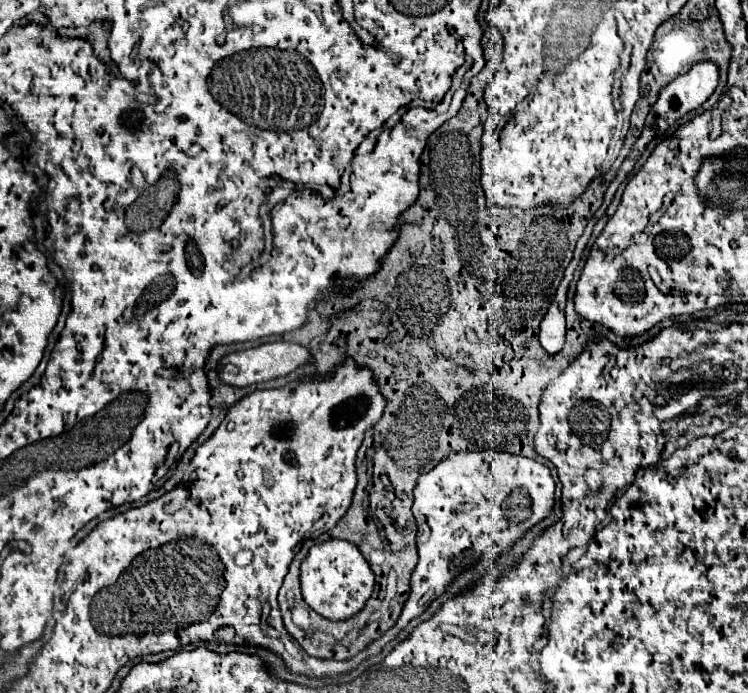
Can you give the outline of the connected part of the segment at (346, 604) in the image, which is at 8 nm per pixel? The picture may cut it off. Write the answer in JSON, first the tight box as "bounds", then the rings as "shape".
{"bounds":[300,540,374,620],"shape":[[[328,540],[324,544],[314,544],[300,564],[300,588],[304,602],[320,616],[344,620],[364,608],[374,588],[374,572],[358,546],[344,540]]]}

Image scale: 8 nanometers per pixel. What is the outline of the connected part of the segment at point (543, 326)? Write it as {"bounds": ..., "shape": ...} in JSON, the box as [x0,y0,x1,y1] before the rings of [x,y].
{"bounds":[540,308,566,354],"shape":[[[550,308],[542,322],[540,322],[540,344],[546,352],[556,354],[564,346],[564,332],[566,332],[566,322],[564,322],[564,312],[560,308]]]}

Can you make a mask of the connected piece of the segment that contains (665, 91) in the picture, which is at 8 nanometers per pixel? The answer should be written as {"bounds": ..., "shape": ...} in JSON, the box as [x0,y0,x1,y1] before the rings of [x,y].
{"bounds":[640,60,720,140],"shape":[[[702,60],[702,62],[694,64],[694,66],[690,68],[690,72],[686,72],[686,74],[678,76],[676,80],[672,80],[668,86],[664,86],[664,88],[660,90],[660,96],[658,96],[656,104],[652,106],[652,110],[650,110],[650,114],[648,114],[646,126],[644,126],[644,130],[642,130],[640,136],[650,136],[650,140],[652,140],[654,136],[666,132],[680,116],[684,116],[684,114],[688,114],[690,110],[702,106],[702,104],[710,98],[710,94],[714,92],[714,88],[718,86],[718,78],[720,78],[720,68],[718,68],[718,64],[712,62],[712,60]]]}

